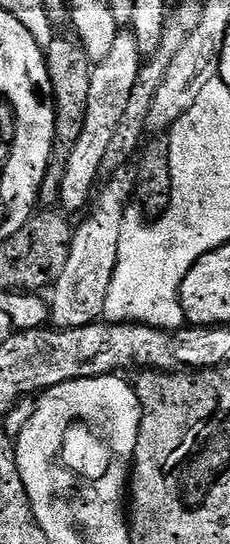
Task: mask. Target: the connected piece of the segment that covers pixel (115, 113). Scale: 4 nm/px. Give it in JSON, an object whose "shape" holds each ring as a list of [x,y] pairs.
{"shape":[[[121,31],[117,35],[117,40],[113,42],[113,48],[109,51],[108,58],[98,62],[92,68],[85,125],[72,149],[72,154],[69,155],[69,163],[65,168],[65,177],[60,187],[58,204],[64,214],[72,215],[71,213],[79,212],[82,214],[92,204],[93,194],[96,192],[95,180],[103,173],[105,151],[109,148],[109,142],[113,140],[113,134],[117,132],[121,118],[125,115],[125,107],[129,103],[133,83],[137,83],[140,64],[137,39],[129,31]]]}

